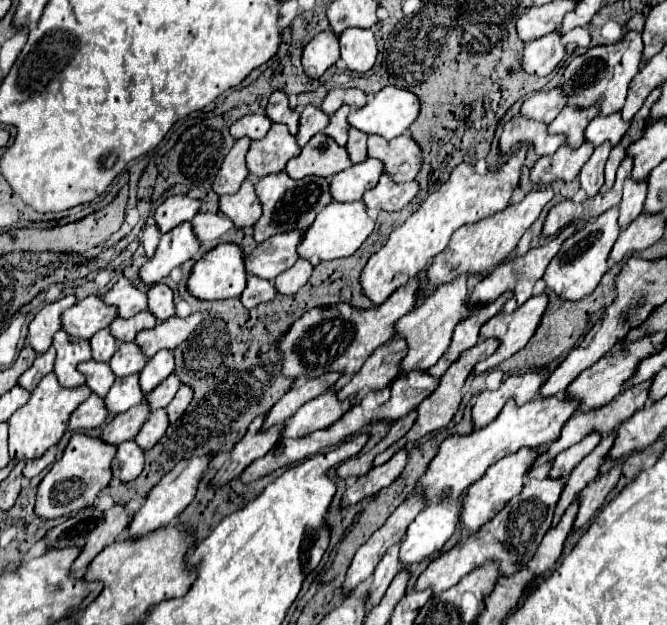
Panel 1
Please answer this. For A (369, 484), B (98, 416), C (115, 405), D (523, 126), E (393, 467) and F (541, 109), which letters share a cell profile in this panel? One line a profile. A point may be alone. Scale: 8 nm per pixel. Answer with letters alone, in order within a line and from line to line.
A E
B
C
D
F

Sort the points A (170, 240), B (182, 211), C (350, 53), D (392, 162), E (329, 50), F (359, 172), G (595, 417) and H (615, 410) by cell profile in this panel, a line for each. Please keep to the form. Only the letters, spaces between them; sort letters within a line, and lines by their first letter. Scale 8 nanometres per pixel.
A
B
C
D
E
F
G H

